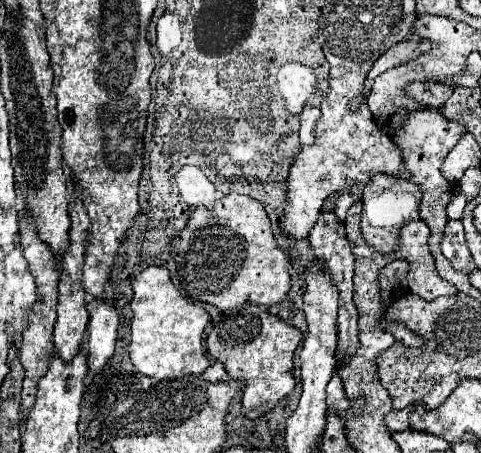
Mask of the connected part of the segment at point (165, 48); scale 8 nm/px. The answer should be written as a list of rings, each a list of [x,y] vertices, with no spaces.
[[[165,12],[157,20],[157,48],[165,58],[181,40],[181,22],[175,12]]]

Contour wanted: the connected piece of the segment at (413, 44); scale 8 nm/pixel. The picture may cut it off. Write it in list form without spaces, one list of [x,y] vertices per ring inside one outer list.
[[[403,40],[403,42],[395,44],[393,48],[389,48],[389,50],[373,64],[373,68],[371,68],[371,72],[369,72],[367,78],[373,80],[373,78],[377,78],[379,74],[383,74],[385,70],[413,60],[413,58],[417,56],[415,52],[417,52],[419,48],[421,48],[421,50],[429,50],[429,46],[431,46],[431,42],[427,42],[427,40]]]

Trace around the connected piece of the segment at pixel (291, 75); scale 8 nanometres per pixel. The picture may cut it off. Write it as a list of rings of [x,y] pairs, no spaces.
[[[297,62],[285,64],[281,70],[281,96],[291,114],[299,114],[317,88],[317,74],[313,68]]]

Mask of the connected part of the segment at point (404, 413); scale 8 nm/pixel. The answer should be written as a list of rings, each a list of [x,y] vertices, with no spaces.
[[[413,402],[413,404],[409,404],[409,406],[403,408],[403,410],[391,410],[391,412],[385,416],[387,428],[389,428],[391,432],[413,430],[411,424],[409,424],[409,416],[411,416],[413,410],[417,410],[417,408],[421,408],[421,406],[423,406],[423,402]]]

